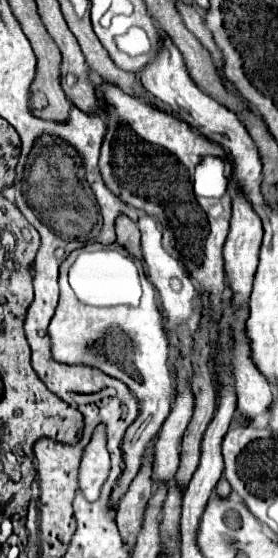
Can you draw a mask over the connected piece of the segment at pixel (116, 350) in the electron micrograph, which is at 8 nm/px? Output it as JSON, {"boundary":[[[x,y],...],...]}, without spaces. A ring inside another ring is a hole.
{"boundary":[[[79,250],[71,252],[65,262],[59,268],[59,286],[61,286],[61,298],[55,310],[55,316],[49,324],[49,338],[51,338],[51,354],[57,362],[63,364],[85,364],[99,368],[107,376],[115,376],[117,380],[125,382],[129,390],[135,394],[139,402],[139,416],[135,422],[127,428],[121,450],[123,450],[123,474],[119,476],[113,492],[111,492],[111,504],[113,510],[117,510],[119,500],[123,494],[127,494],[133,478],[139,474],[143,464],[143,454],[147,446],[155,440],[159,434],[159,426],[163,426],[167,414],[171,412],[171,368],[169,368],[169,350],[171,342],[163,328],[163,314],[157,306],[157,294],[151,286],[149,278],[143,278],[143,298],[137,308],[133,306],[111,306],[111,308],[99,308],[99,306],[87,306],[77,300],[73,294],[69,282],[67,282],[67,270],[73,264]]]}

